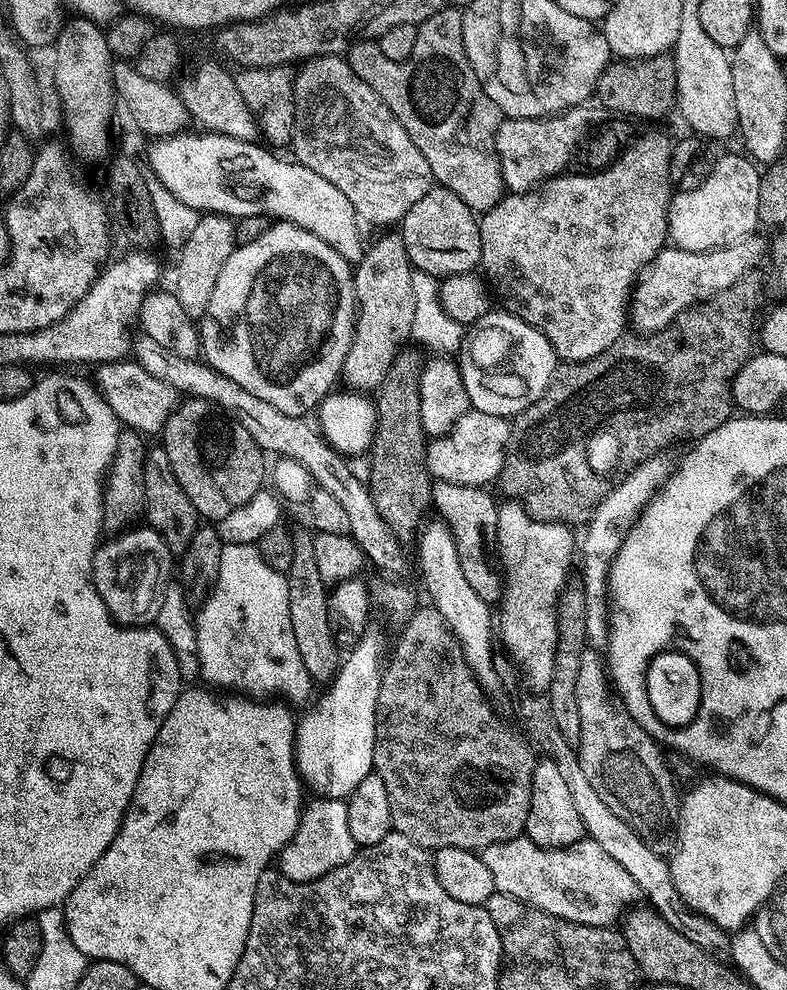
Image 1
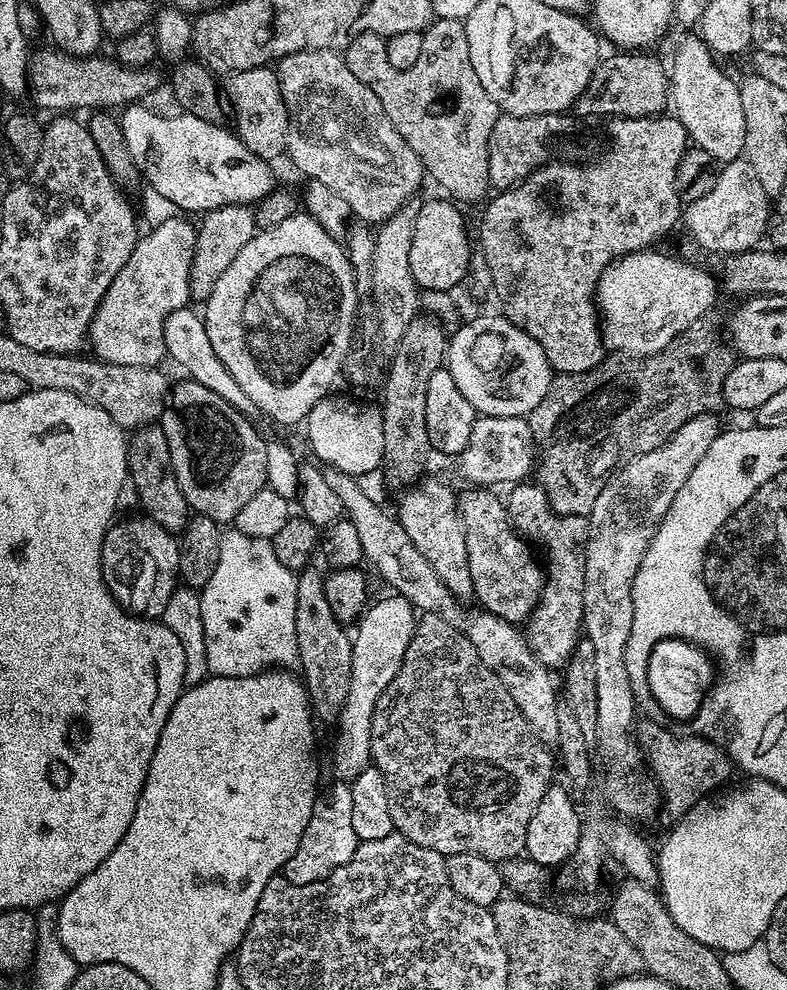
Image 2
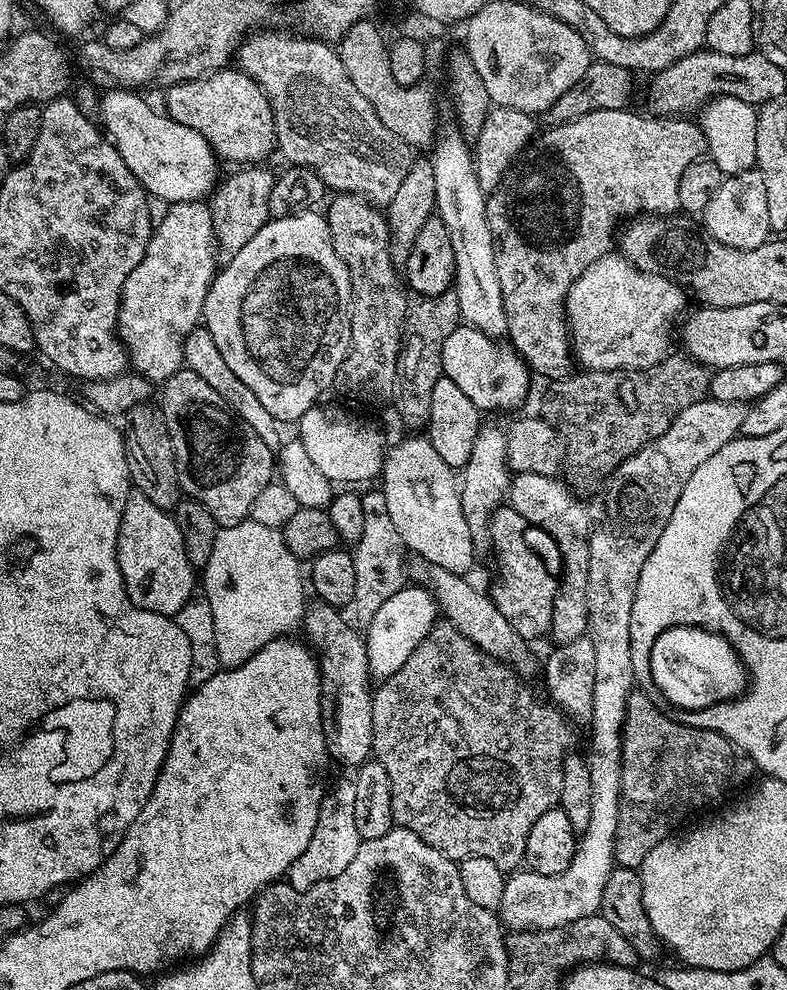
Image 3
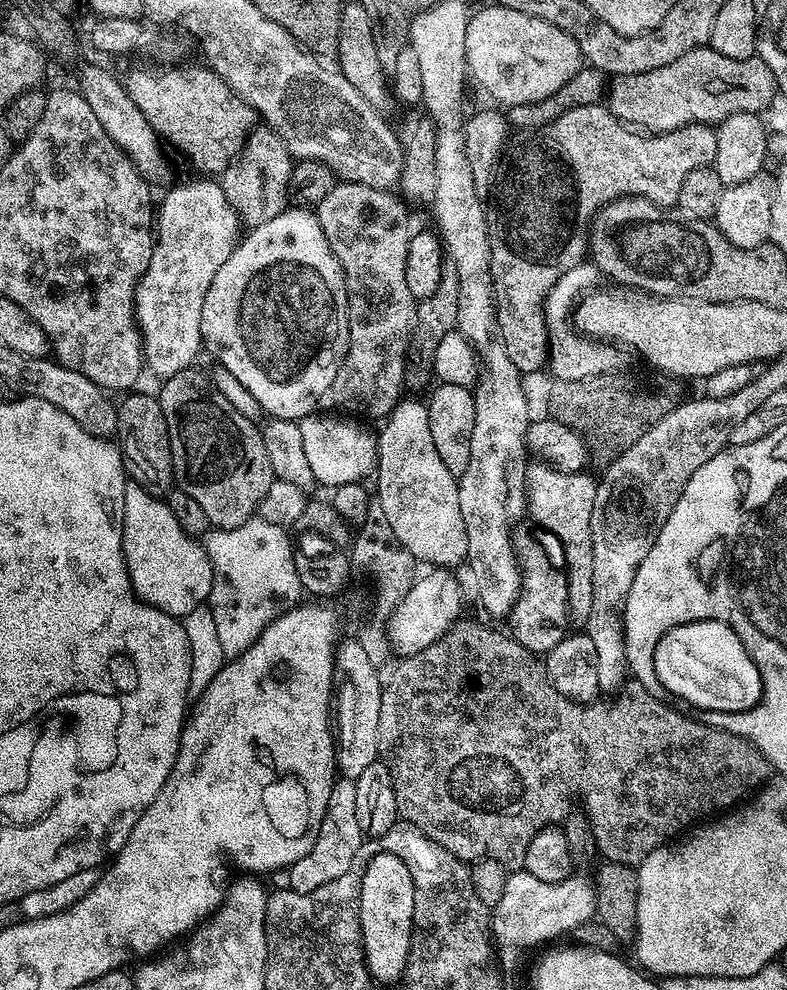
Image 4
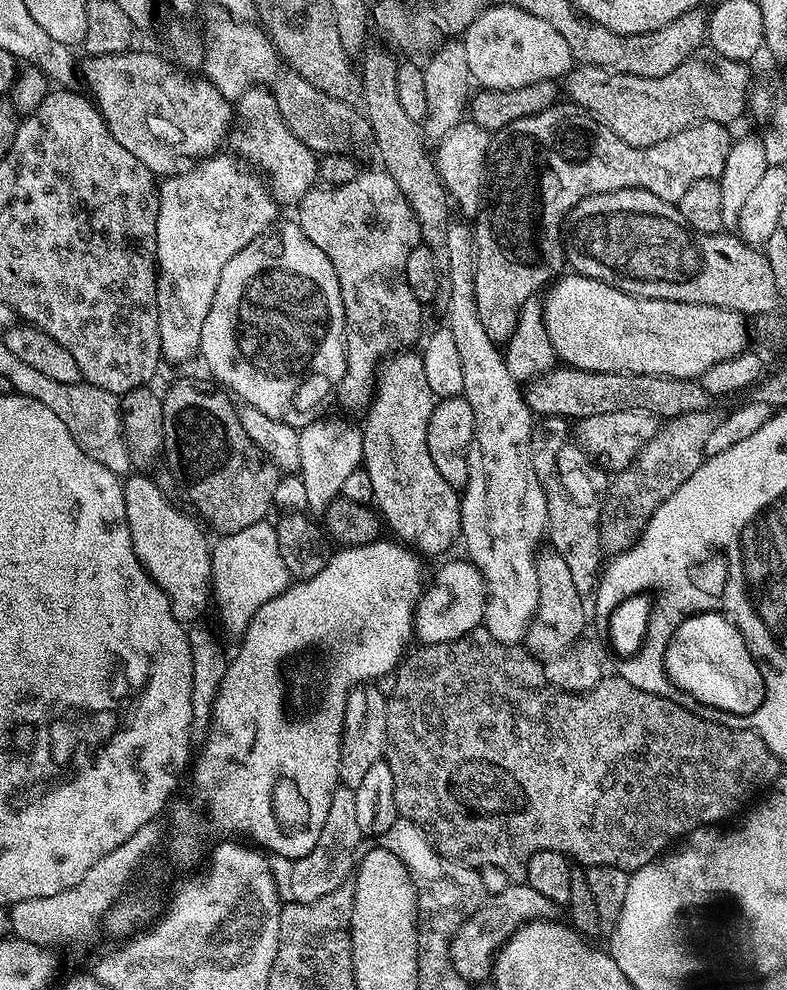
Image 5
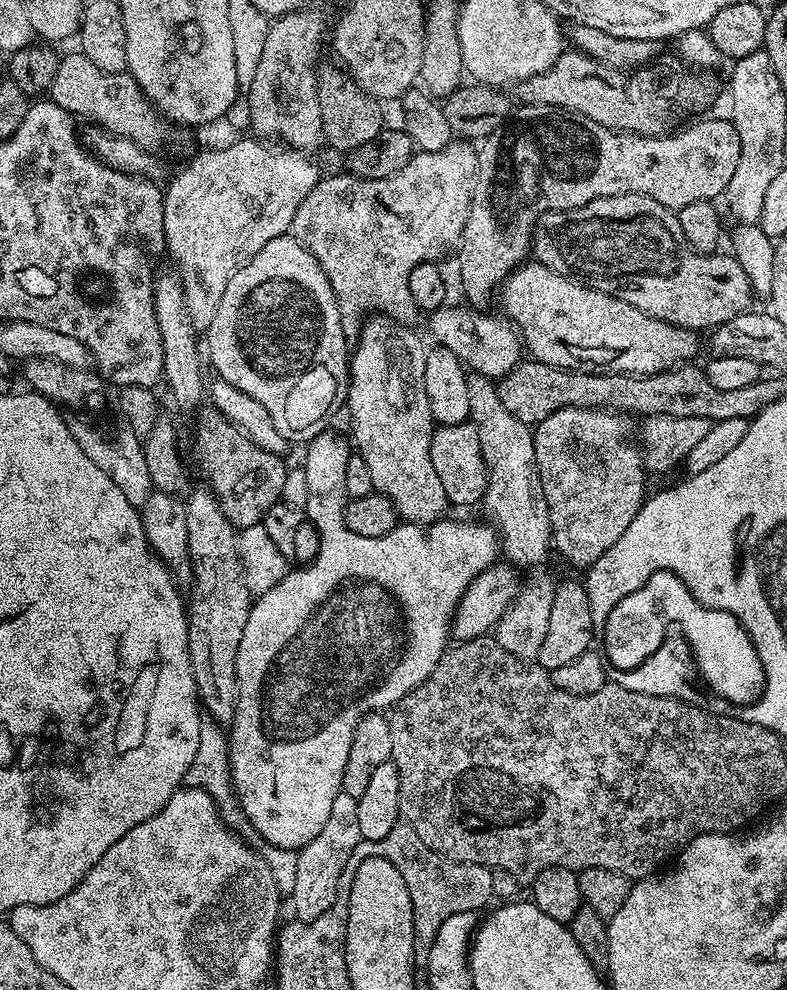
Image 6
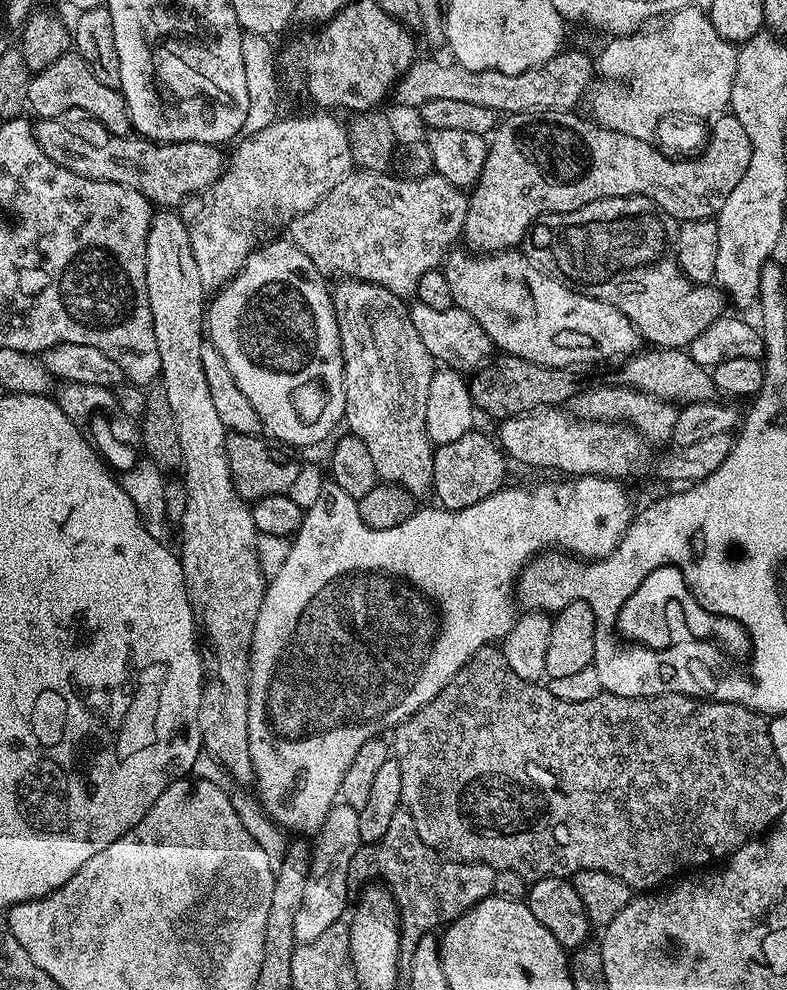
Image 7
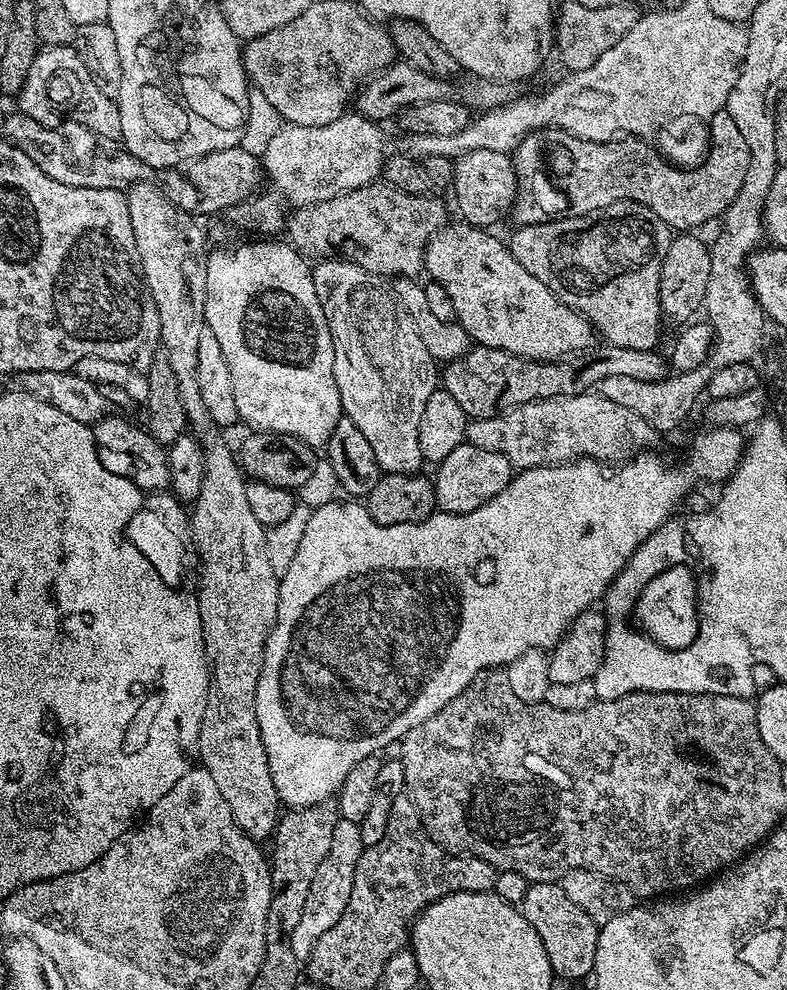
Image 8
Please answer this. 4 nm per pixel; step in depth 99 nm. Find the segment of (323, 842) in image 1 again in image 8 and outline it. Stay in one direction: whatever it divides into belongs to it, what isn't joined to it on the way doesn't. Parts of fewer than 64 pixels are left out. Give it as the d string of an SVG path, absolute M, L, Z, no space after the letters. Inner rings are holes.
M339 820L334 826L334 838L330 842L330 854L318 866L318 874L310 886L310 895L306 898L306 906L302 906L302 919L298 926L294 926L294 934L290 934L290 946L294 946L294 954L301 962L307 961L309 954L314 950L318 938L342 918L346 910L346 902L350 902L350 890L356 873L356 863L364 853L362 830L354 822Z

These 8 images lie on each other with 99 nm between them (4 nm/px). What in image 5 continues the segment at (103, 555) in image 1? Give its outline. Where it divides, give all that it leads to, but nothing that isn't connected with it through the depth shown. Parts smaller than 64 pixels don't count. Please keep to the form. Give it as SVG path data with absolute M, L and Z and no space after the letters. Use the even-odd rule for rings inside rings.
M132 475L123 481L123 485L126 522L130 526L134 554L138 554L138 562L142 562L150 578L166 594L174 618L178 618L182 625L195 625L199 621L196 619L210 608L210 599L214 594L210 540L204 537L205 529L199 523L196 525L186 513L179 512L177 505L168 500L162 490L158 490L151 475Z

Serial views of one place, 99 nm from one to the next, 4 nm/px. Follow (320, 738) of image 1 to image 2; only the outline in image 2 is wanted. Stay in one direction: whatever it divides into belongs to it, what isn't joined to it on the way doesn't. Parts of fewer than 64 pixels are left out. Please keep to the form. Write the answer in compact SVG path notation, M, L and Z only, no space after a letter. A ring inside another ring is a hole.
M387 595L381 600L373 599L365 607L364 615L355 625L352 636L350 690L344 708L340 711L340 741L336 744L336 768L340 772L348 772L347 774L355 774L369 763L370 722L374 706L382 690L386 690L386 686L394 682L394 674L398 674L398 666L402 666L402 658L406 658L406 646L410 646L410 638L414 636L416 629L417 609L400 595Z

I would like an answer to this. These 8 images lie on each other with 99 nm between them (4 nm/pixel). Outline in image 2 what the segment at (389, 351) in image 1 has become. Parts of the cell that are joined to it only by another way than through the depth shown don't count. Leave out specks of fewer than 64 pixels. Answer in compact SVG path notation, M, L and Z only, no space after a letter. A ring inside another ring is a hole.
M413 198L404 203L389 220L384 221L375 229L376 241L374 242L374 262L372 263L372 287L370 297L376 307L376 320L380 323L380 340L388 347L395 349L396 343L406 334L406 326L410 326L412 319L421 311L421 289L416 287L414 278L410 274L410 238L414 238L414 218L418 218L421 201Z

